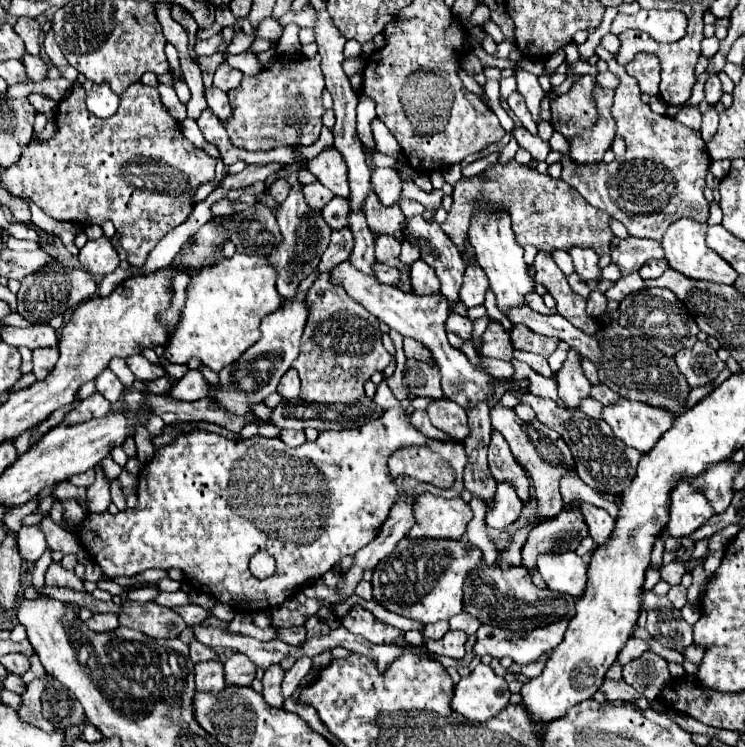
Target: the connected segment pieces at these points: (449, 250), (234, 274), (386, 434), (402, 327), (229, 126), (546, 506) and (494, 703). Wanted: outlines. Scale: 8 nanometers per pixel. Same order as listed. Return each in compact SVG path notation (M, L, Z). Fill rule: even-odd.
M422 214L410 216L404 220L404 240L412 242L412 246L416 246L420 250L420 258L436 270L436 276L440 278L440 292L448 300L458 300L458 290L460 290L462 276L464 276L464 262L462 262L458 248L442 232L440 224L436 220L426 220Z
M234 254L232 258L224 258L214 266L206 266L186 290L186 304L180 312L180 320L176 328L170 332L170 338L164 346L164 358L172 364L186 364L190 358L198 358L204 366L214 372L220 372L224 366L232 364L236 358L244 354L248 346L252 346L260 338L260 320L280 308L280 296L276 292L276 270L268 264L266 258Z
M400 406L388 408L380 418L370 420L360 428L324 430L316 442L306 442L298 448L286 446L280 438L254 436L234 442L206 430L190 430L174 438L170 444L154 450L152 460L142 468L138 478L136 508L128 508L118 514L86 514L80 526L70 526L64 518L62 502L54 500L48 516L64 530L76 534L90 558L112 578L136 576L148 568L176 568L184 572L186 580L196 590L212 594L218 602L230 604L234 610L260 612L280 606L308 580L322 578L344 556L356 554L356 550L364 548L378 534L400 492L414 498L418 498L420 492L432 492L446 499L461 497L464 488L462 472L466 462L468 458L460 442L440 442L422 436L408 418L404 420L404 408ZM414 444L426 444L454 466L456 482L452 488L436 488L416 478L392 478L388 474L388 458L400 450L400 446ZM326 524L330 524L330 530L320 530ZM258 550L268 550L268 554L276 558L274 580L258 580L250 574L248 558Z
M342 262L340 266L332 268L330 274L332 274L332 280L340 282L344 286L344 290L358 304L362 304L370 314L374 314L378 320L388 324L392 330L398 330L402 336L416 338L418 342L422 342L430 350L430 354L432 354L432 358L438 364L440 374L442 374L444 396L458 402L462 408L476 406L476 402L486 402L486 398L496 392L496 386L500 386L500 384L508 386L510 384L508 380L492 378L482 368L474 366L460 350L450 346L450 342L446 338L446 330L444 330L444 322L446 322L446 316L448 316L448 304L446 304L444 298L406 294L406 292L398 290L396 286L380 284L372 276L358 272L350 262Z
M276 60L274 66L262 70L256 76L244 76L240 86L236 90L228 92L230 106L232 106L232 118L226 122L226 132L234 146L246 148L246 150L270 150L276 146L310 146L318 140L320 128L322 128L322 94L324 90L324 74L320 72L320 64L286 64L286 60Z
M496 404L490 412L492 416L492 426L496 430L502 432L502 436L506 438L506 442L510 444L510 450L516 458L516 462L526 470L526 474L532 478L532 486L534 486L534 498L536 498L536 504L538 504L538 514L544 516L544 518L552 518L556 516L564 502L562 502L562 496L560 496L560 480L574 472L574 458L570 454L570 448L566 446L566 442L560 438L558 432L554 432L554 446L538 446L534 442L536 436L538 436L538 430L526 430L526 422L520 420L510 408L502 408L500 404Z
M478 664L468 678L454 686L452 708L468 720L486 722L500 714L510 702L508 682L494 674L488 664Z

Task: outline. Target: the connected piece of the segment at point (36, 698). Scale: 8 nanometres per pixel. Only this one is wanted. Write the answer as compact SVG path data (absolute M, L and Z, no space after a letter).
M46 674L44 678L36 678L34 682L26 684L26 692L22 694L22 702L20 702L20 710L18 710L18 716L20 720L24 722L30 722L30 724L36 724L38 728L46 728L50 722L42 716L42 692L46 690L46 684L54 680L52 674Z

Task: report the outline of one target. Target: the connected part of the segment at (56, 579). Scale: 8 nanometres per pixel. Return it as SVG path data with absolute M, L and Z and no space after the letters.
M52 562L50 568L46 570L46 586L58 586L58 588L72 588L82 592L84 590L84 582L80 578L76 578L74 570L64 570L60 564Z

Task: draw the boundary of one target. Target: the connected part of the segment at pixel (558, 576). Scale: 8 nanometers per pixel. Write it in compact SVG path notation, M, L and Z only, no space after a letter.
M576 552L540 554L536 566L550 590L578 598L586 588L586 564Z

